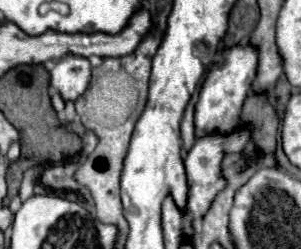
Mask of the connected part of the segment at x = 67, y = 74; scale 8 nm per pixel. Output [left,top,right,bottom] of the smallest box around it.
[50,55,92,101]

